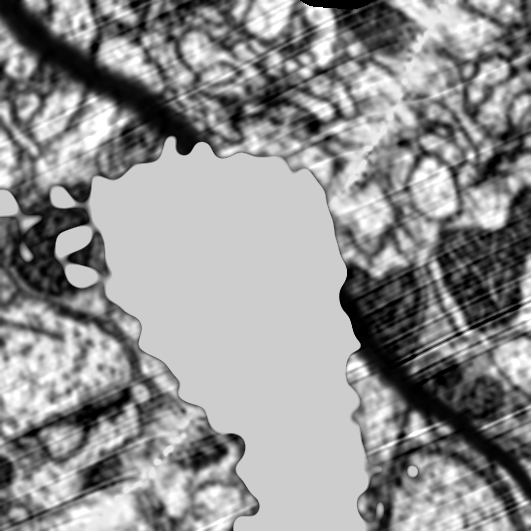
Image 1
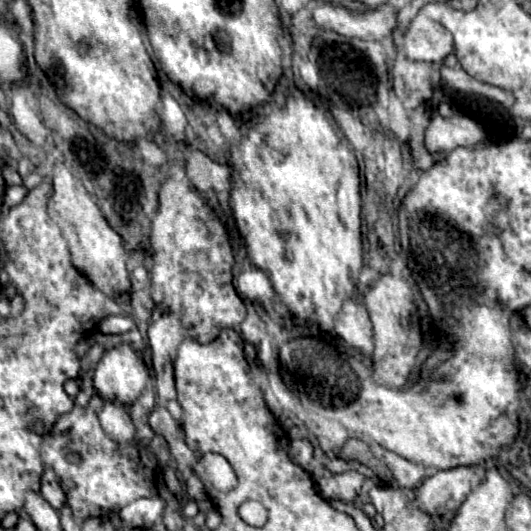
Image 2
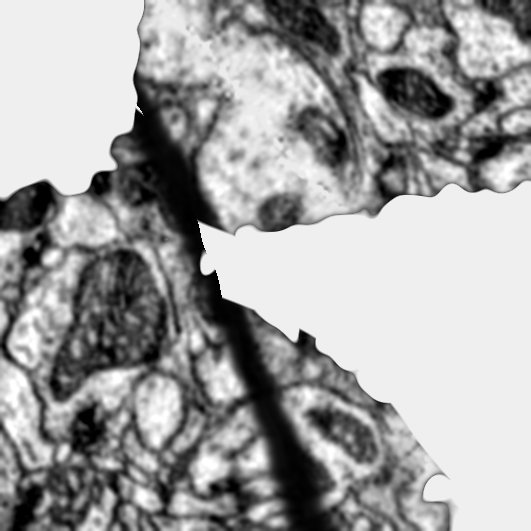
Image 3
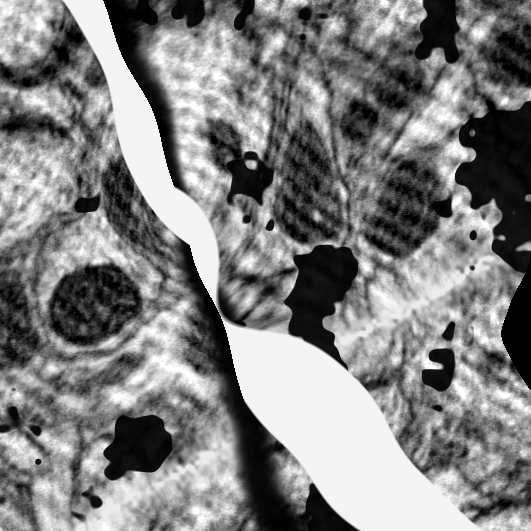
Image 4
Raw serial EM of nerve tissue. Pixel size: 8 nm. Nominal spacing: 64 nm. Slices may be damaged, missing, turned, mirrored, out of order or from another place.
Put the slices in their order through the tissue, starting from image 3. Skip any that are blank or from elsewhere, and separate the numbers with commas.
3, 1, 4, 2

